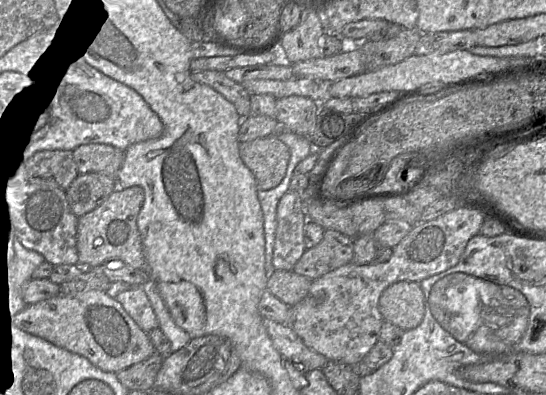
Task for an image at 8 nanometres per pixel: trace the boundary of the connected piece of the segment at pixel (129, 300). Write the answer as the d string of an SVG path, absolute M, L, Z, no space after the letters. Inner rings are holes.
M137 288L119 293L115 299L130 317L146 333L159 328L159 322L150 300L143 289Z

